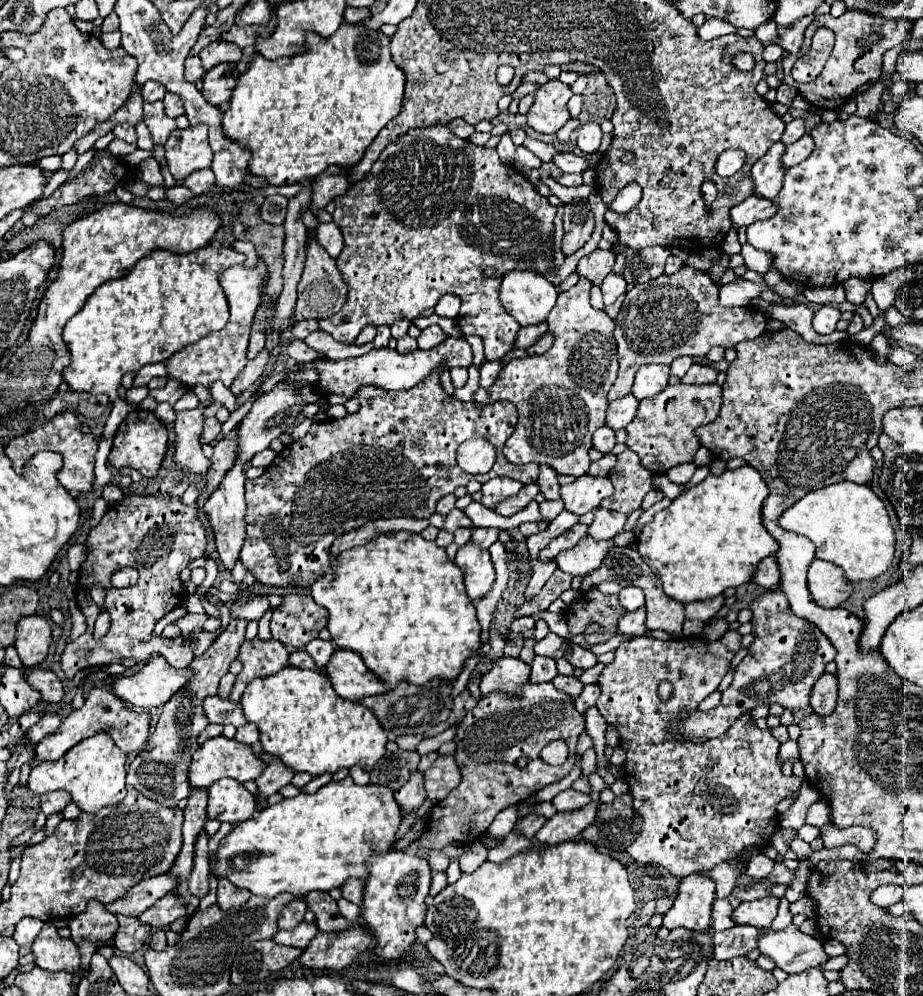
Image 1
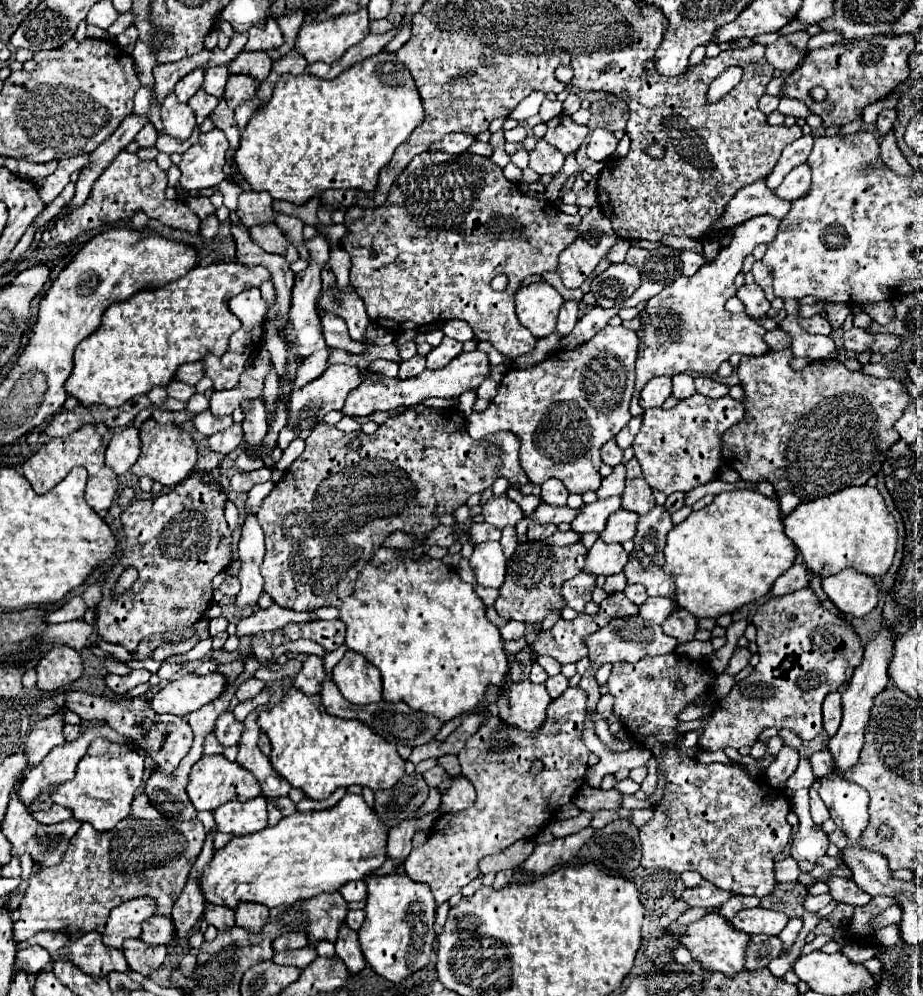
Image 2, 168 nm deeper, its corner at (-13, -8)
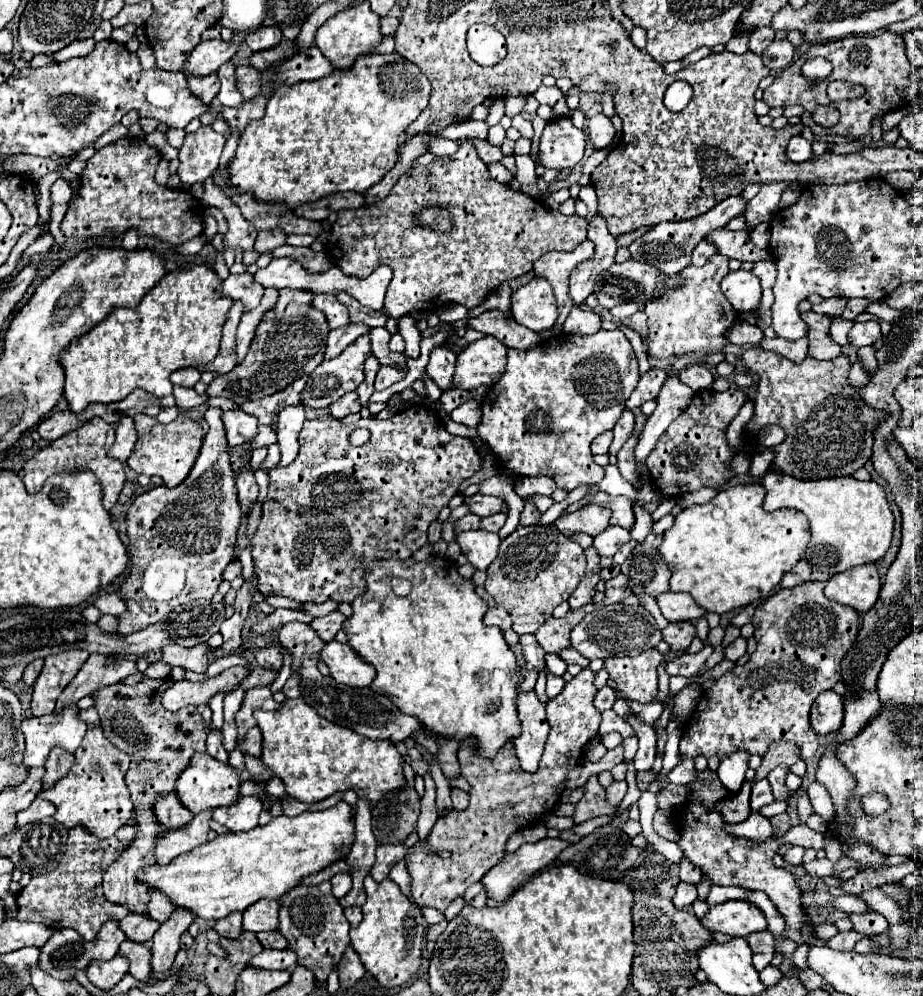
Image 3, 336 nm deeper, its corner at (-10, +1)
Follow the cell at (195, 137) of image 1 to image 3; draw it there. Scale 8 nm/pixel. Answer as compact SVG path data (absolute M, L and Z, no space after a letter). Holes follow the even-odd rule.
M201 126L197 132L187 134L179 148L179 178L183 184L205 182L219 166L219 156L225 146L225 136L217 134L211 126Z

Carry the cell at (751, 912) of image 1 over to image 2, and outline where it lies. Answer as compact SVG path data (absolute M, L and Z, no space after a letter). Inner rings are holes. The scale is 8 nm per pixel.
M764 907L742 909L732 919L732 925L738 931L744 931L748 935L756 935L756 933L778 935L786 923L788 923L788 915L784 915L782 911L772 911Z

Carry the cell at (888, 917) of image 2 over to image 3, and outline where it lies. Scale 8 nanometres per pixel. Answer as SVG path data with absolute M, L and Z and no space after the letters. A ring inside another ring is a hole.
M867 912L867 914L851 914L851 922L853 922L853 930L863 934L863 936L875 936L887 930L889 922L885 920L883 914L879 912Z

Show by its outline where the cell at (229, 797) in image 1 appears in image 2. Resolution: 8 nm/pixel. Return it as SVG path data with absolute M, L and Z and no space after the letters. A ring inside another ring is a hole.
M262 795L250 801L228 801L214 811L216 829L230 835L248 835L268 825L266 799Z

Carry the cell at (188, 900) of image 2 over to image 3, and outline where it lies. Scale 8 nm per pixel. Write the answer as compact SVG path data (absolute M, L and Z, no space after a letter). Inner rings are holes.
M175 908L171 918L155 932L151 948L151 976L161 980L161 976L173 968L175 954L179 952L179 938L193 922L193 914L181 908Z

